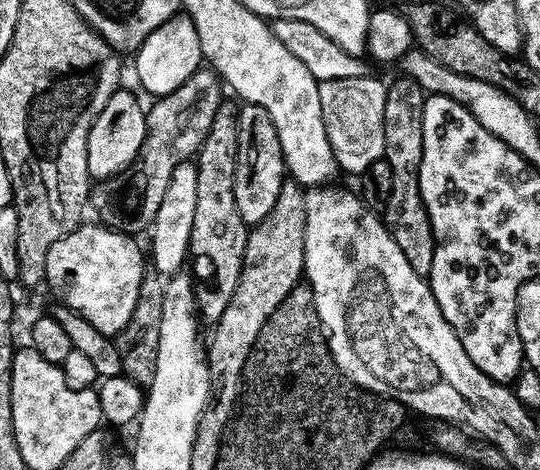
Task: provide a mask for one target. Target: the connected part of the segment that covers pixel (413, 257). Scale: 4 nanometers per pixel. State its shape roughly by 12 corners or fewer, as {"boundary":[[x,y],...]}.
{"boundary":[[406,77],[385,97],[381,210],[413,273],[430,276],[435,238],[421,197],[425,92]]}

